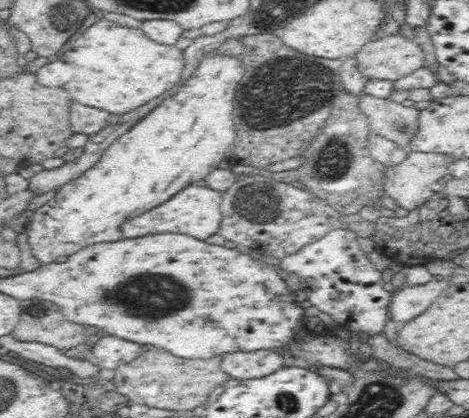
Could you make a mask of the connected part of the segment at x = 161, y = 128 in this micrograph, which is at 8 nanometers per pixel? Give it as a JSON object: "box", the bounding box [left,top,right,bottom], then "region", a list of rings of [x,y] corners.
{"box":[25,51,244,264],"region":[[[215,51],[202,54],[202,61],[195,64],[198,69],[193,69],[190,73],[192,77],[182,77],[186,81],[172,97],[164,99],[162,105],[158,105],[152,113],[140,119],[130,131],[126,131],[126,135],[114,139],[92,169],[56,189],[57,192],[51,200],[33,211],[25,232],[28,245],[38,262],[50,264],[58,257],[70,256],[84,249],[88,244],[122,239],[122,235],[118,235],[118,227],[126,219],[158,207],[158,203],[164,203],[166,199],[170,199],[170,195],[182,191],[182,187],[205,179],[218,168],[218,163],[229,155],[237,137],[234,97],[238,83],[244,75],[244,67],[240,56],[216,55]]]}

